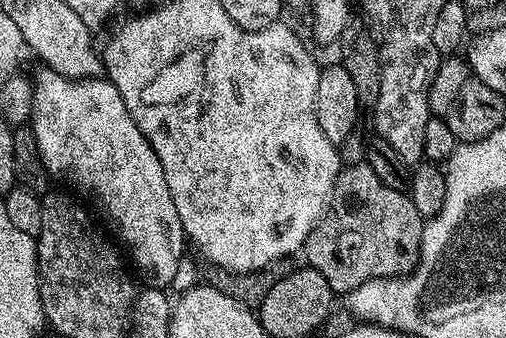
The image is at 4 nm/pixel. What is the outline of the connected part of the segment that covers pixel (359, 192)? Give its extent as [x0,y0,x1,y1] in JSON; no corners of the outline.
[303,165,425,295]

